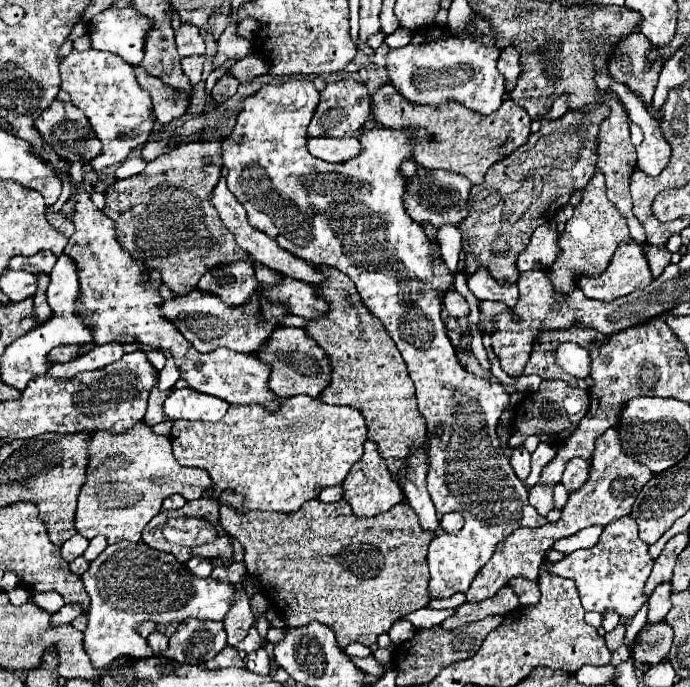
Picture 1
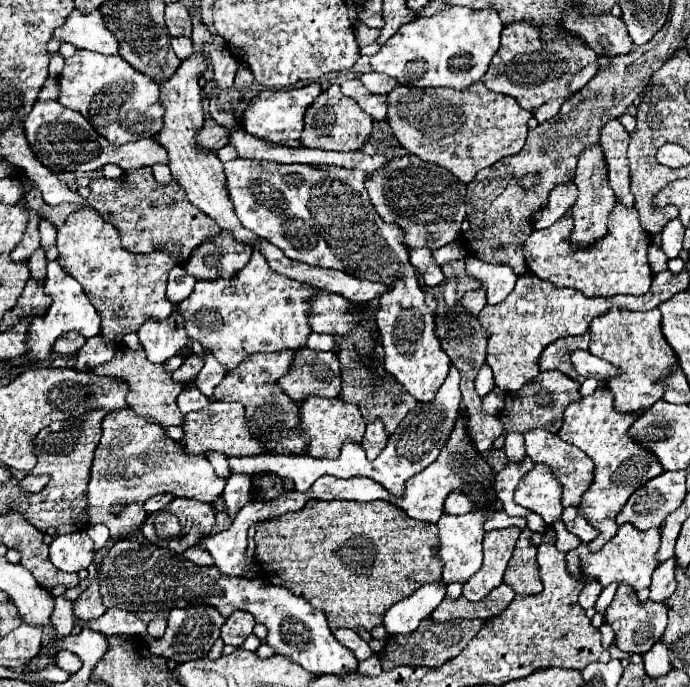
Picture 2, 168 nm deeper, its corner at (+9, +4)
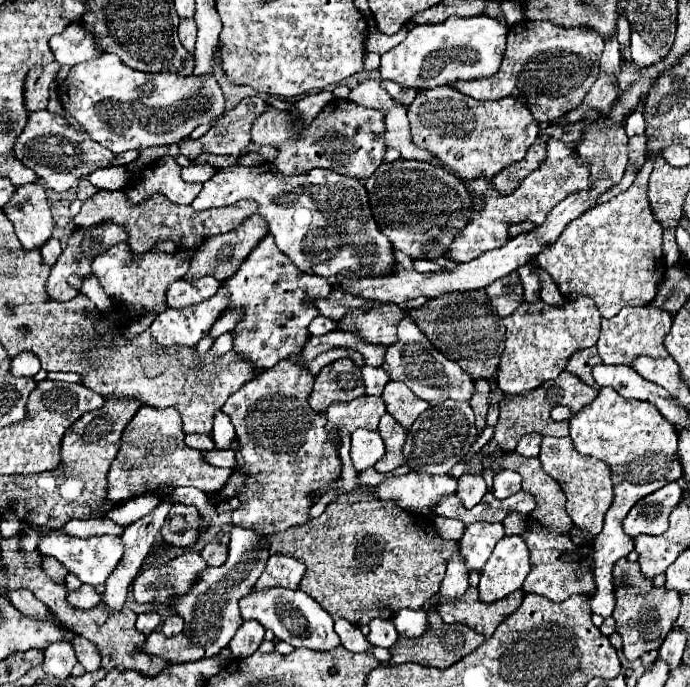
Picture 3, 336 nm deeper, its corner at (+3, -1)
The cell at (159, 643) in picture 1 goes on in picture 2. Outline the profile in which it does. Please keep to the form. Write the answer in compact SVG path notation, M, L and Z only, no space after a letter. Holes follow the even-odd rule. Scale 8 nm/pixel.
M155 618L155 620L149 622L147 632L149 632L151 636L155 636L155 638L161 638L161 636L165 634L165 628L167 628L167 620L165 620L165 618Z

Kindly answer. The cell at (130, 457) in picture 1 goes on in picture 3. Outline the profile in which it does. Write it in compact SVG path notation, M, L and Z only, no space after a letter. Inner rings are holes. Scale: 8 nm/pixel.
M143 405L121 435L119 453L113 459L107 475L107 499L113 503L123 503L143 493L159 493L169 485L196 487L209 497L217 497L231 479L233 471L209 465L199 449L191 449L183 443L183 437L181 417L175 409L155 409Z

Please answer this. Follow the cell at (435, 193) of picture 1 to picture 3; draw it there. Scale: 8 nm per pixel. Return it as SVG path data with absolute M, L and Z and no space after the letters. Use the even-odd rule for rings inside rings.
M427 161L383 163L365 181L371 211L391 245L413 259L445 257L453 239L465 229L473 211L473 197L465 183L449 169Z

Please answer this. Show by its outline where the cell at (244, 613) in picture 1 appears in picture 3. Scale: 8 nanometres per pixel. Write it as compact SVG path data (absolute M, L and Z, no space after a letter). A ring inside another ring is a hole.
M243 621L243 625L237 629L235 637L231 639L229 643L229 649L235 657L249 657L257 651L259 643L263 641L263 635L265 635L265 629L261 627L259 621Z

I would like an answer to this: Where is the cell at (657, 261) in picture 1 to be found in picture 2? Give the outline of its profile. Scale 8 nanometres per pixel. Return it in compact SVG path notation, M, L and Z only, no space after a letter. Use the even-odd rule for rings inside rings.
M655 244L649 248L649 264L651 264L651 270L657 274L657 272L665 272L667 270L667 256L661 248L657 248Z

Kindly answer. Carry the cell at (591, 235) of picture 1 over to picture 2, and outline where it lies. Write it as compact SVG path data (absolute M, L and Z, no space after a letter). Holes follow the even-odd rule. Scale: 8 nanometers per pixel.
M589 146L587 150L581 152L579 162L577 162L577 172L575 172L575 184L579 188L579 198L571 210L571 216L575 220L575 228L573 228L573 238L571 242L575 246L589 246L591 242L597 242L599 238L603 238L603 234L607 232L607 220L609 220L609 212L615 206L615 194L609 186L609 178L607 178L607 166L605 166L605 158L601 154L601 146Z

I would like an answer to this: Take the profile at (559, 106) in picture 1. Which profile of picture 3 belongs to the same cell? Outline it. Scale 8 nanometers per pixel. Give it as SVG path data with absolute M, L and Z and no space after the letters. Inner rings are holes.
M615 37L609 39L609 41L605 41L605 51L601 55L599 69L605 75L619 73L619 69L621 69L621 51L619 51L619 41Z

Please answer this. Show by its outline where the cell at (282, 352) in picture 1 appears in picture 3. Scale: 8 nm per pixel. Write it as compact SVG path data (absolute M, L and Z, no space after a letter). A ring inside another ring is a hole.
M337 359L323 367L315 377L313 391L309 395L309 405L313 411L325 411L331 401L351 401L361 397L365 391L361 381L361 371L351 359Z

